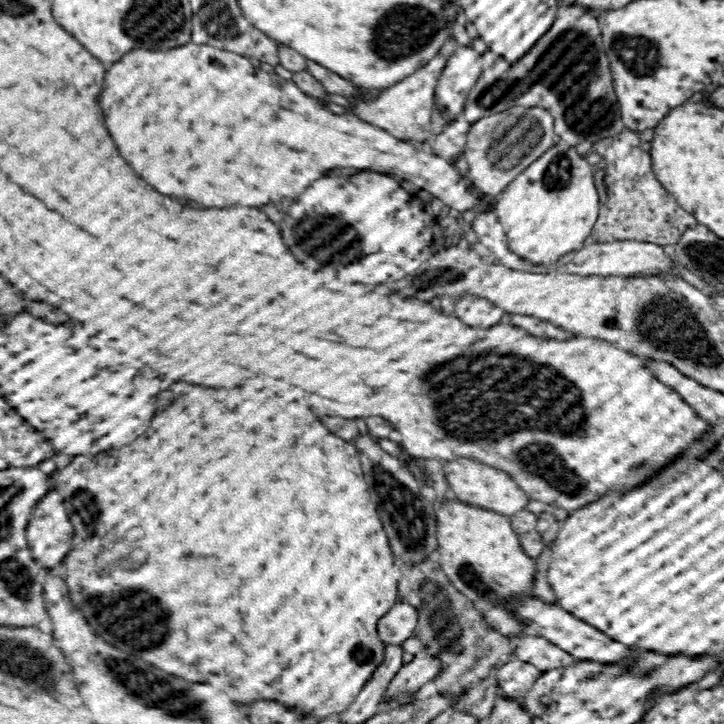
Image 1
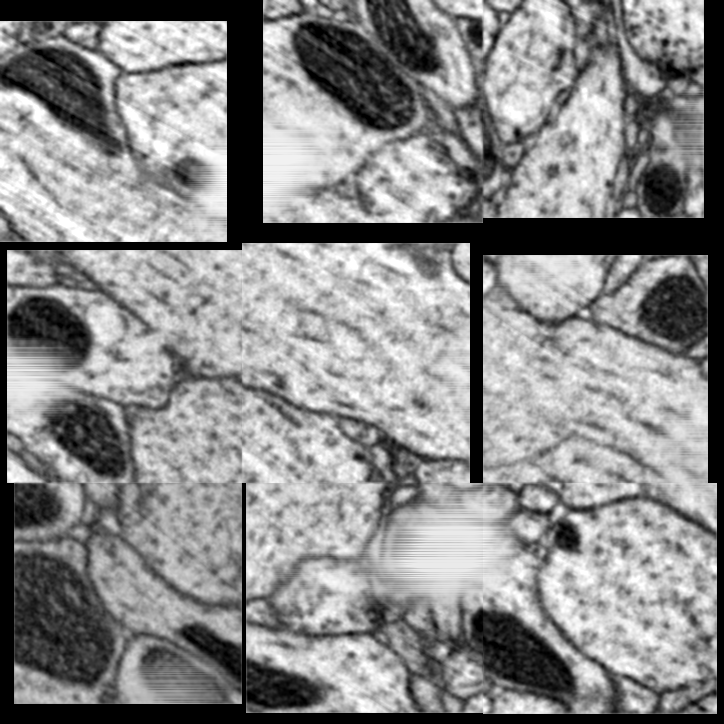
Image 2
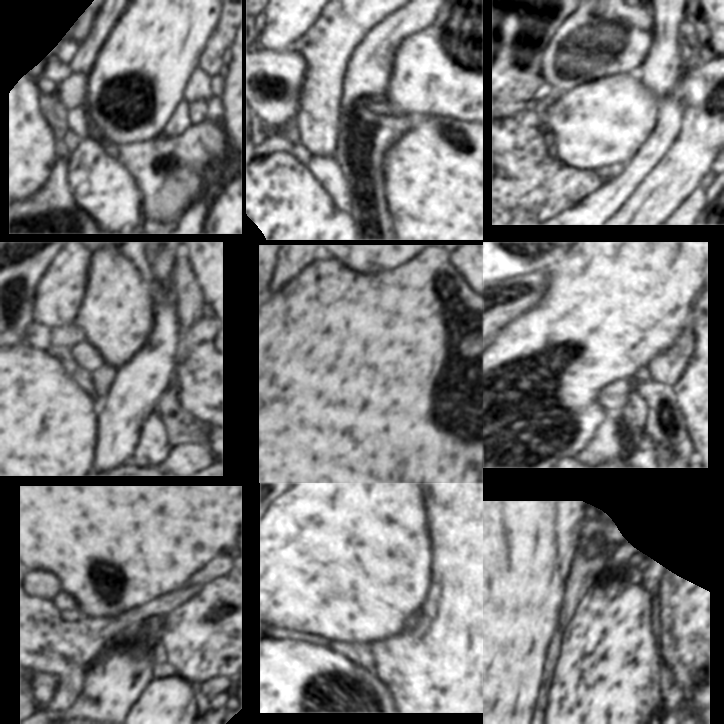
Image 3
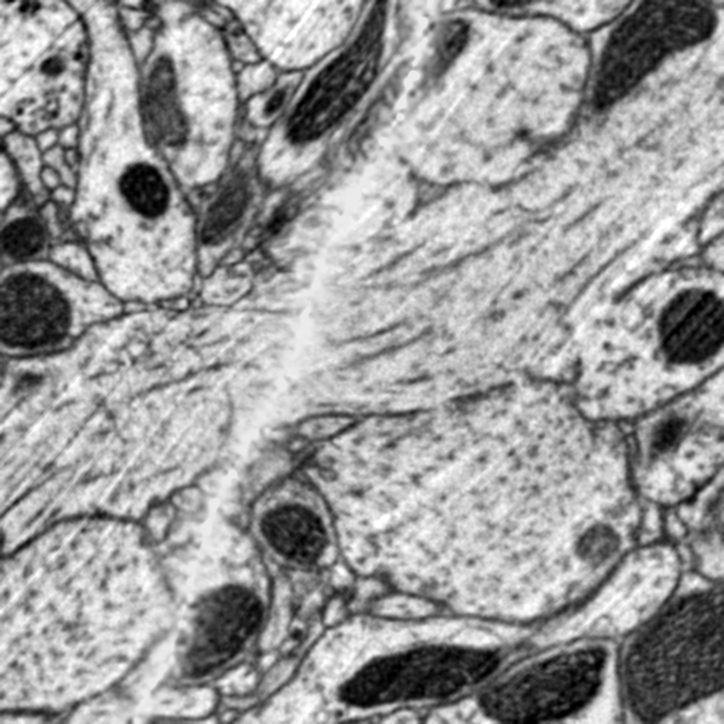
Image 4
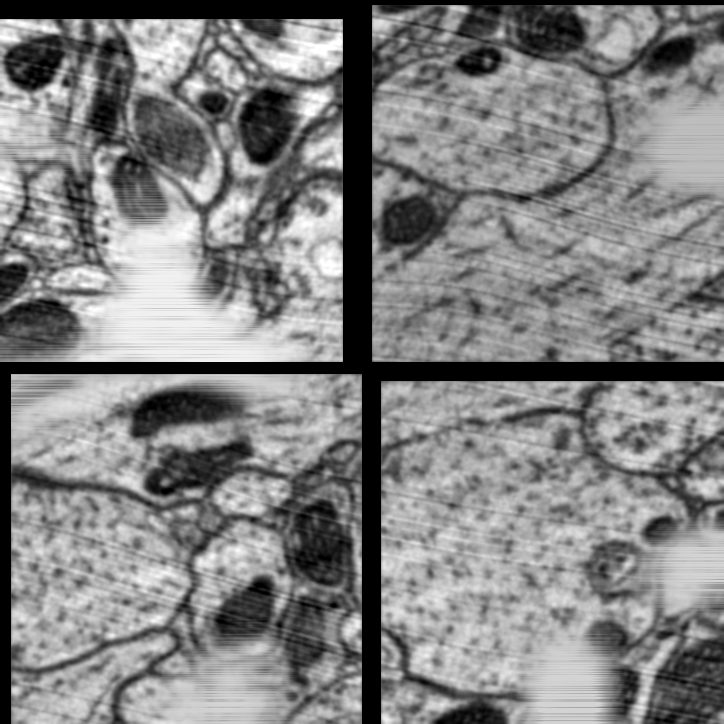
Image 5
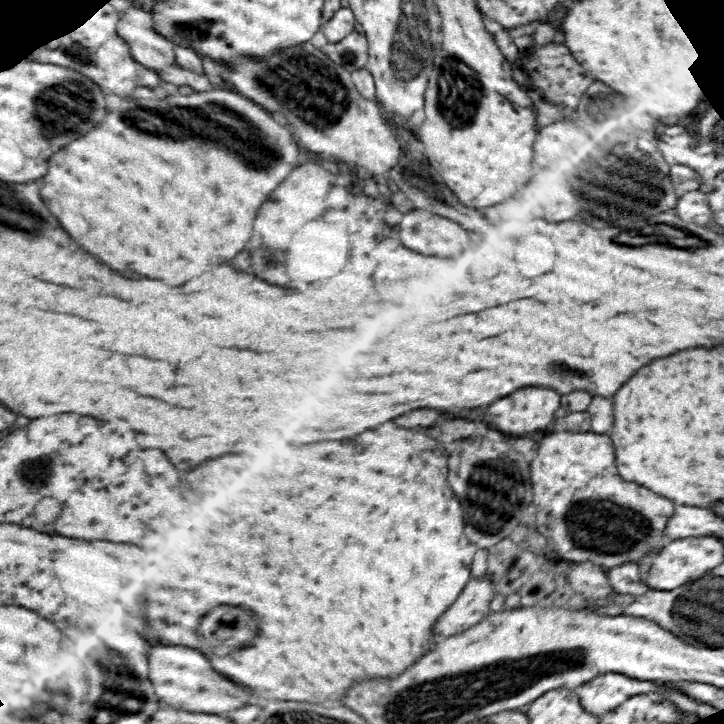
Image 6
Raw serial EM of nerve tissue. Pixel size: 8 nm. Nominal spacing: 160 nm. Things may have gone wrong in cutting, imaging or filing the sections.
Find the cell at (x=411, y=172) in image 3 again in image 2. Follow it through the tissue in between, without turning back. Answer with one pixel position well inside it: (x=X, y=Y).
(x=659, y=601)

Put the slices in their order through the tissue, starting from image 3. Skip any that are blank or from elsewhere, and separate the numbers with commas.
3, 1, 5, 6, 4, 2

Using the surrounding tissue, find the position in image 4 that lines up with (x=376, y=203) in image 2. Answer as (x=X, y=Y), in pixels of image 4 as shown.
(x=383, y=216)

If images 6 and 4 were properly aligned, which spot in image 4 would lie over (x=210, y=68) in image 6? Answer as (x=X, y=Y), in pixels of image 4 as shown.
(x=396, y=42)

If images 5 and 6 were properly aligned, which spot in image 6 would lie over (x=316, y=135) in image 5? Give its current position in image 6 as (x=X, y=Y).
(x=286, y=130)

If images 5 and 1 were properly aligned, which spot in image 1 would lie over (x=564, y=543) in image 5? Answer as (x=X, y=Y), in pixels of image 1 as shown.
(x=181, y=509)

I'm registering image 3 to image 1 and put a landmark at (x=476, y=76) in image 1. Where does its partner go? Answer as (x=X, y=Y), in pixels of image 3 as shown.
(x=79, y=198)

